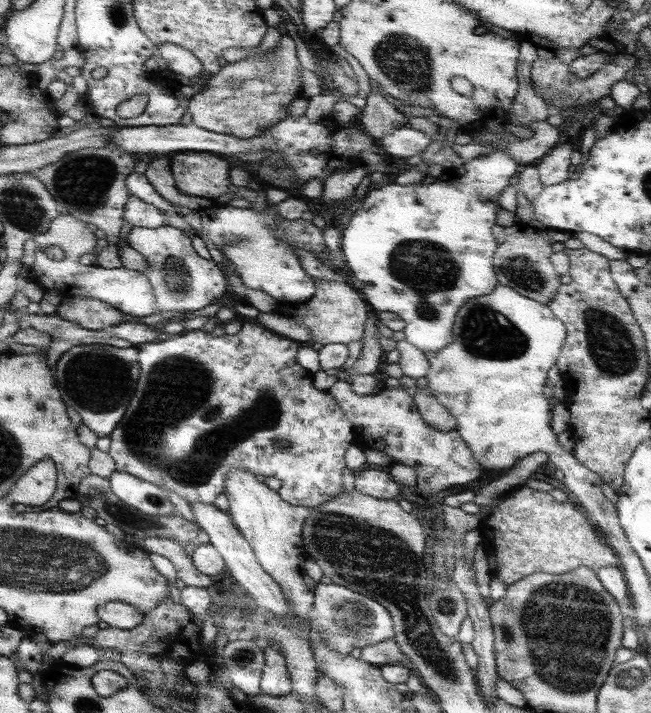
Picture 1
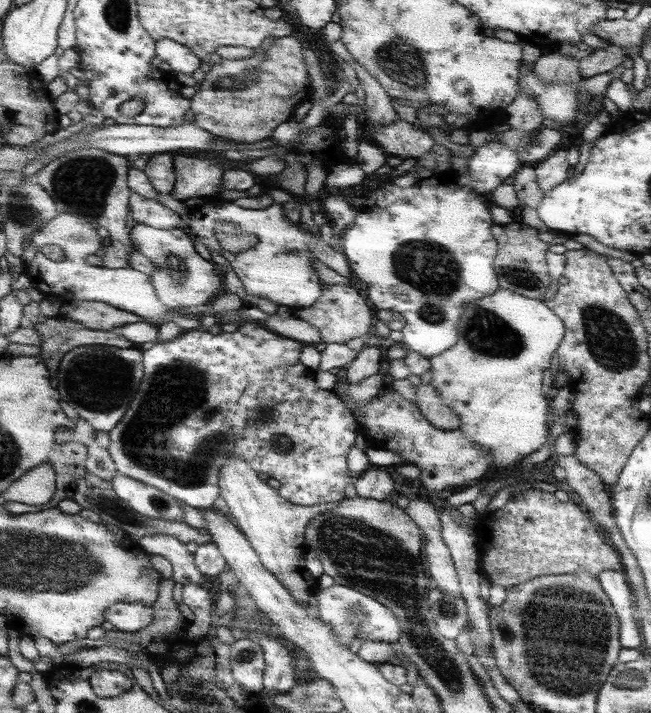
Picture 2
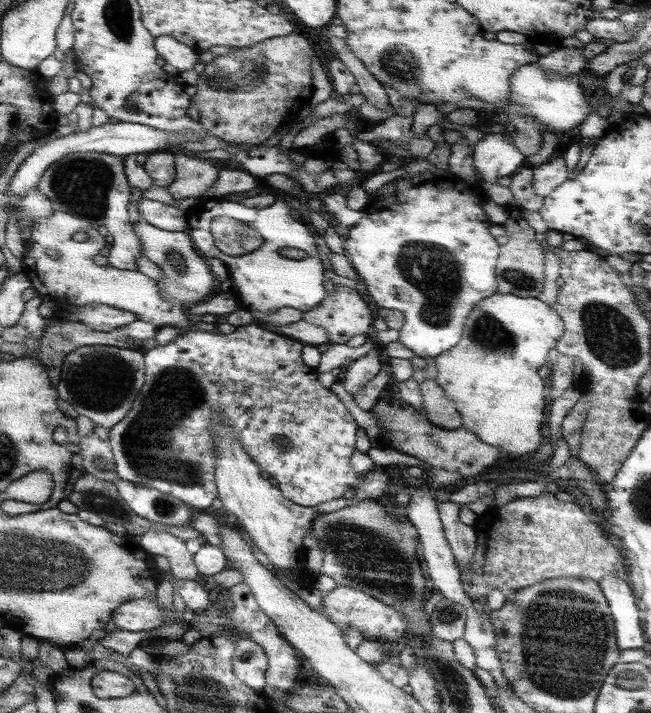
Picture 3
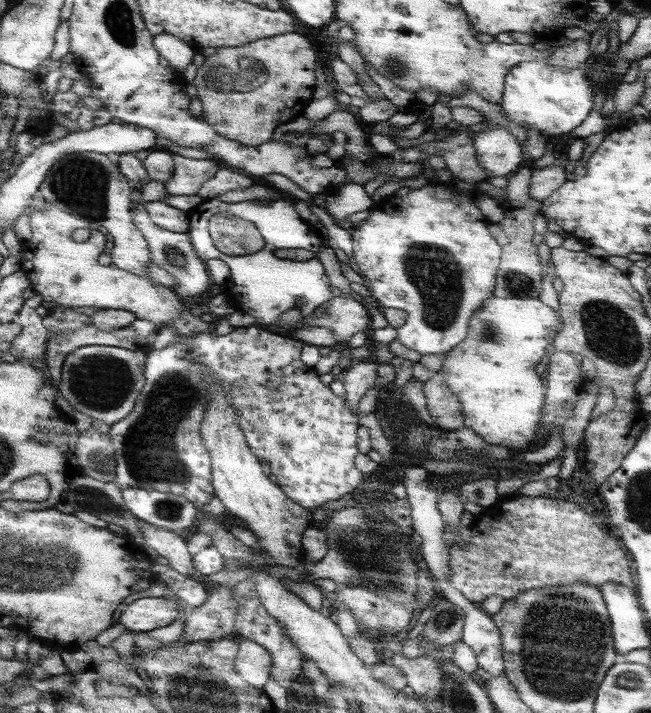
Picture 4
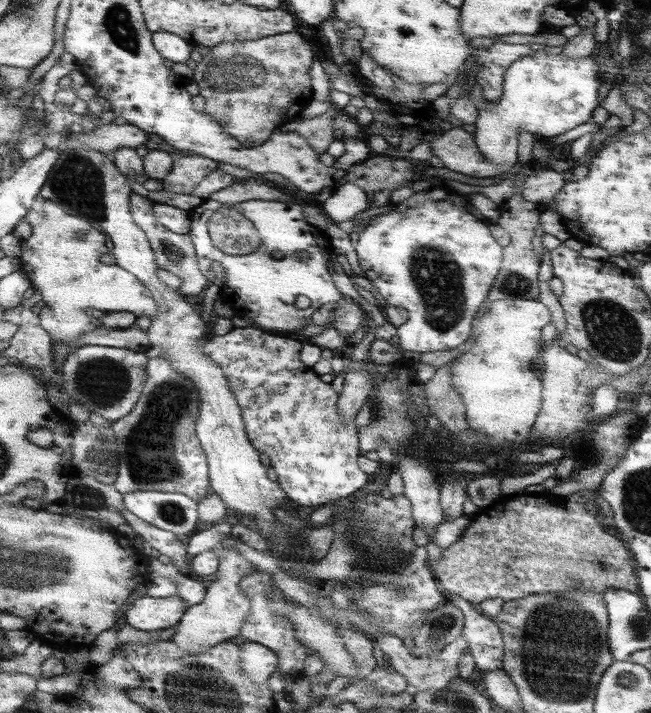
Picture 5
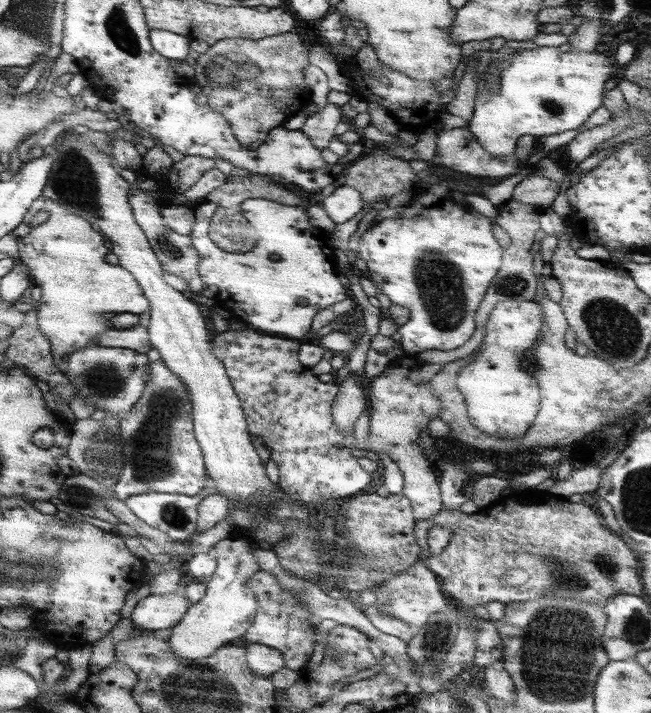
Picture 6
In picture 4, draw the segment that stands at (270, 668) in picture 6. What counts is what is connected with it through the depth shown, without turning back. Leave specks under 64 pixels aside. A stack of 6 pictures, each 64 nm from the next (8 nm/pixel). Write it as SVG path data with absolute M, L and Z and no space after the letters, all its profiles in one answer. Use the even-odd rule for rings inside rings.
M241 640L233 659L235 672L249 686L261 689L269 679L271 659L267 650L250 640Z

